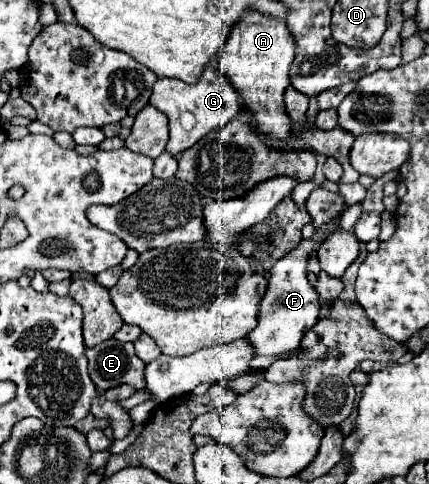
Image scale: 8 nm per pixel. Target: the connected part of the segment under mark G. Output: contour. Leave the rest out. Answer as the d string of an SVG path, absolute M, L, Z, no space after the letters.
M216 59L206 65L200 79L192 85L178 81L178 79L168 79L168 77L158 79L154 89L152 89L150 103L168 115L170 141L166 145L166 151L172 155L186 151L188 147L198 143L208 131L212 131L218 125L224 125L226 121L234 119L240 111L238 91L234 89L234 85L230 85L230 81L226 81L226 77L222 77L222 73L218 73L218 61Z

